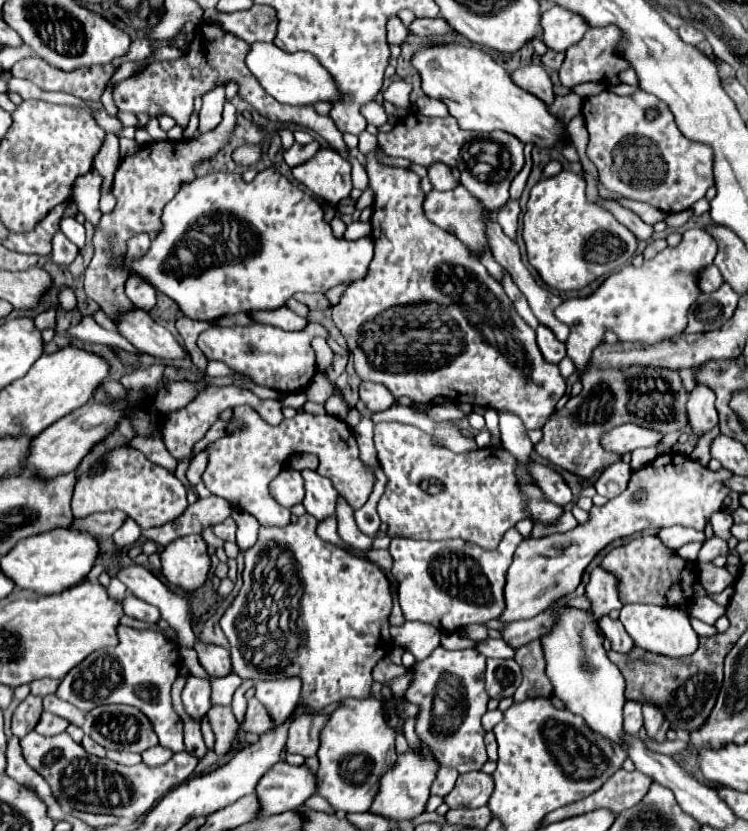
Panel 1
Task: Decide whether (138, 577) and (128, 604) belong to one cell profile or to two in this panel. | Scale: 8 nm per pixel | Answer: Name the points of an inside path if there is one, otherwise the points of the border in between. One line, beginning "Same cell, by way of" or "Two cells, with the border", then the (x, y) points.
Two cells, with the border (127, 593), (133, 594), (135, 597), (149, 603), (149, 605), (157, 607), (160, 611), (160, 619)

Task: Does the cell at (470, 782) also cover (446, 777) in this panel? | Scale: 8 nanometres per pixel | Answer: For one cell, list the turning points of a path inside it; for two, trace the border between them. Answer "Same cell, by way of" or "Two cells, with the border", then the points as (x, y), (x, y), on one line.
Two cells, with the border (445, 798), (445, 795), (448, 795), (453, 790), (456, 780), (458, 779), (458, 776), (460, 774)

